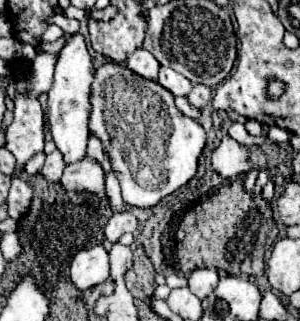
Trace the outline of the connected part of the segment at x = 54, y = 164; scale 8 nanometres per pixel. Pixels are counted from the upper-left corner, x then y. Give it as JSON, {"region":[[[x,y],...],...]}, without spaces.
{"region":[[[54,150],[52,154],[48,154],[46,164],[44,164],[44,168],[42,168],[42,172],[40,172],[40,174],[42,174],[46,180],[50,180],[50,182],[58,182],[58,180],[62,178],[64,166],[66,166],[66,162],[64,162],[62,152]]]}

